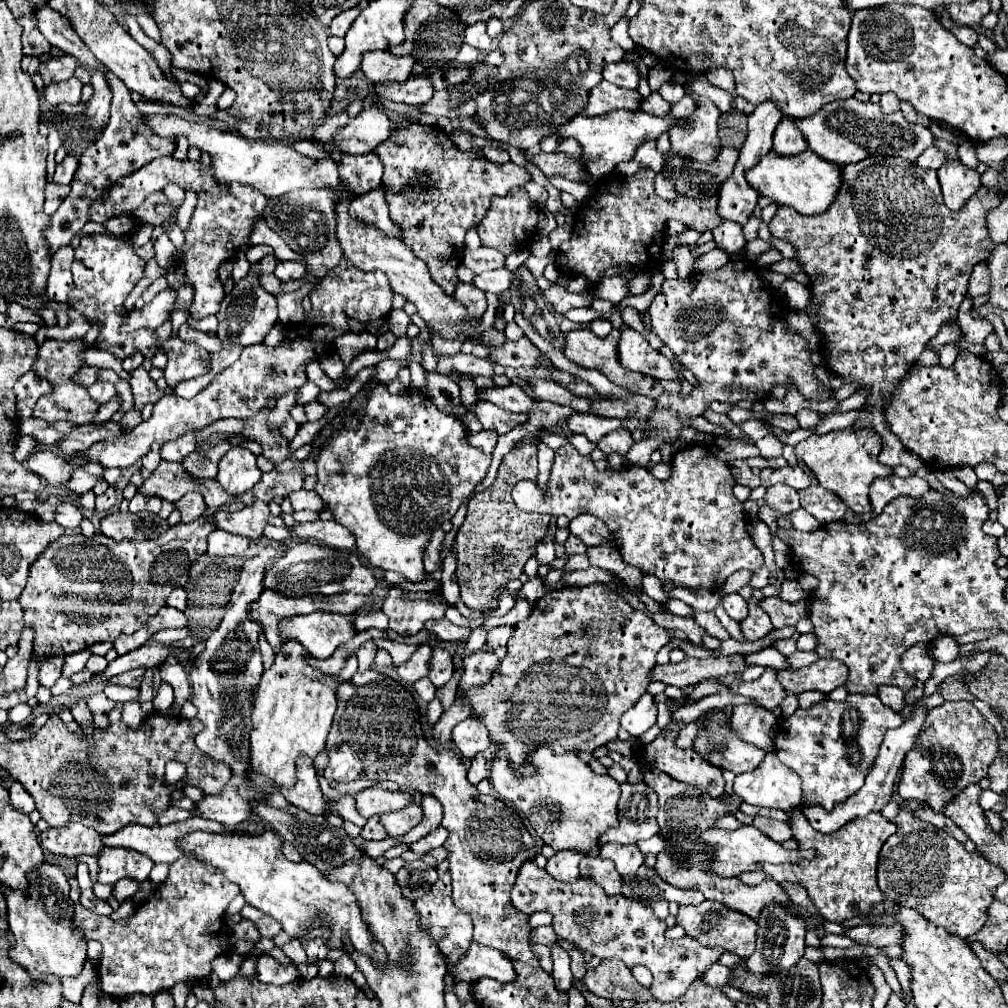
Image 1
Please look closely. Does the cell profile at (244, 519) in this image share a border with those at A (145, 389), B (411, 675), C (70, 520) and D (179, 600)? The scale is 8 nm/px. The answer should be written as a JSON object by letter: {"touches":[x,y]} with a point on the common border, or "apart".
{"A":"apart","B":"apart","C":"apart","D":"apart"}

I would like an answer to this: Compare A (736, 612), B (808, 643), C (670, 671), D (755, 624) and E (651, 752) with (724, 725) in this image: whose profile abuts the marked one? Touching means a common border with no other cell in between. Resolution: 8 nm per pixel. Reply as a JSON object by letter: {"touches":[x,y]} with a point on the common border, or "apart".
{"A":"apart","B":"apart","C":"apart","D":"apart","E":{"touches":[706,761]}}

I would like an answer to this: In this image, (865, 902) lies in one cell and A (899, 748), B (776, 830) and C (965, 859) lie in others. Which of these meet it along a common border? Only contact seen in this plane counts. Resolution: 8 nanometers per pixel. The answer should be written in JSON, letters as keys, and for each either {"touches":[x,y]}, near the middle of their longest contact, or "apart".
{"A":{"touches":[839,827]},"B":{"touches":[789,828]},"C":{"touches":[878,858]}}

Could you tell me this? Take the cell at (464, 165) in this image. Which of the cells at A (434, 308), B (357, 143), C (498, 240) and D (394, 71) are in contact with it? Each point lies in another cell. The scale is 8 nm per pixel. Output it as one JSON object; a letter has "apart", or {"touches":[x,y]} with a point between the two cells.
{"A":{"touches":[426,267]},"B":{"touches":[386,138]},"C":{"touches":[491,199]},"D":"apart"}

